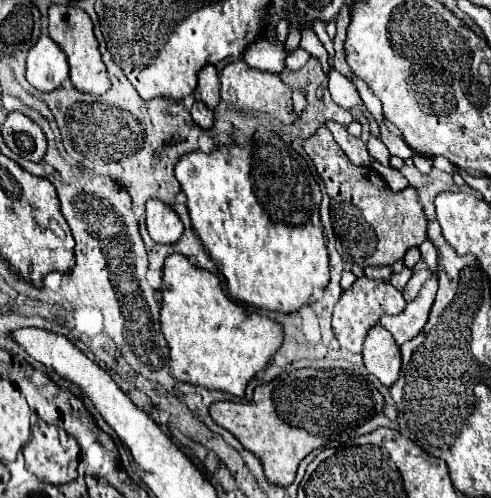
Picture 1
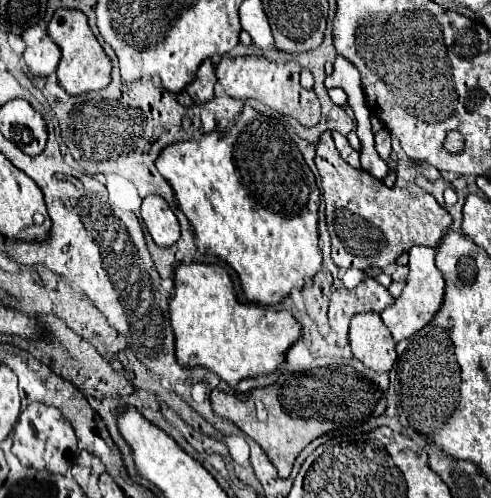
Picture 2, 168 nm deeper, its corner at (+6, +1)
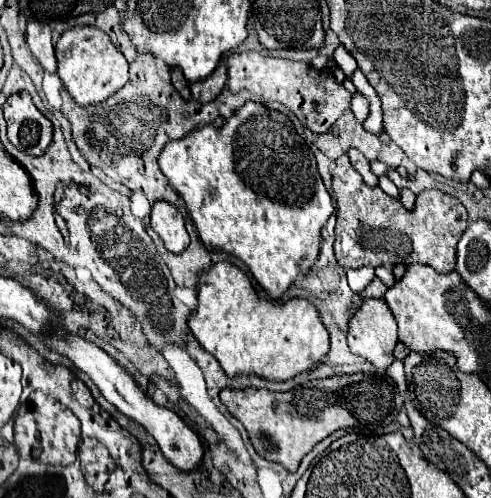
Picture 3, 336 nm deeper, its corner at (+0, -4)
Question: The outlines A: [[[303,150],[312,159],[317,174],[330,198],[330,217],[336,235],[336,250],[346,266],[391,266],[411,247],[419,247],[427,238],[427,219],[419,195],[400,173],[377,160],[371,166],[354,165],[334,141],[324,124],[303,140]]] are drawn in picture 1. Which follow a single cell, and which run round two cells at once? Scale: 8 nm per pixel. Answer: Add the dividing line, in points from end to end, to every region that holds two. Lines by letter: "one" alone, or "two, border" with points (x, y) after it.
A: two, border (370, 166), (394, 190), (400, 190), (409, 186)

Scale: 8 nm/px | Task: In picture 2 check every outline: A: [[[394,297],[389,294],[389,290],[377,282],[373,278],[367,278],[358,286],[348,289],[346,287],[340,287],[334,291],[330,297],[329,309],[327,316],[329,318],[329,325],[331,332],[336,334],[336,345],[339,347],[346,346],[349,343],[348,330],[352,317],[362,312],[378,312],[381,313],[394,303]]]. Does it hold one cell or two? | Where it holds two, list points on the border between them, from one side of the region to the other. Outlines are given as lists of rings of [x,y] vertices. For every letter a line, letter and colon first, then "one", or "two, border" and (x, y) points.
A: one

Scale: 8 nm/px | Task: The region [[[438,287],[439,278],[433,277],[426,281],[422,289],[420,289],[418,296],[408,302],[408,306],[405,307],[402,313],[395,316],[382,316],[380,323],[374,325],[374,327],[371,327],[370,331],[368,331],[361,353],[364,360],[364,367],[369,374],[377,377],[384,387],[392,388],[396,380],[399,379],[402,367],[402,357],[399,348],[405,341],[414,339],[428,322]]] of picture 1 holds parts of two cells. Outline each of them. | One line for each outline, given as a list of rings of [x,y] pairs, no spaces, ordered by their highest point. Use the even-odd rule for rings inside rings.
[[[433,277],[424,283],[420,293],[399,315],[382,316],[380,323],[392,335],[396,346],[400,348],[405,341],[414,339],[428,322],[435,295],[439,287],[439,278]]]
[[[381,323],[368,331],[361,354],[369,374],[377,377],[384,387],[392,388],[400,377],[401,351]]]

